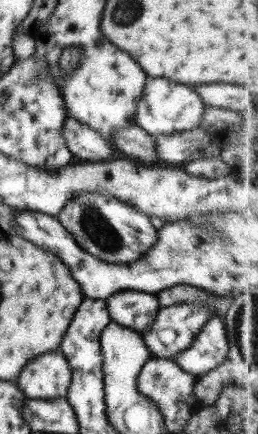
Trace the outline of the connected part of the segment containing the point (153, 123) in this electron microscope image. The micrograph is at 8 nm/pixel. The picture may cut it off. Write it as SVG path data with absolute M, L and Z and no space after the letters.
M150 79L136 104L136 125L152 136L170 135L198 127L206 105L198 93L186 85L168 79Z

